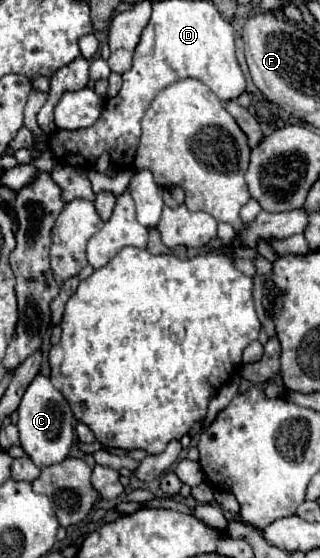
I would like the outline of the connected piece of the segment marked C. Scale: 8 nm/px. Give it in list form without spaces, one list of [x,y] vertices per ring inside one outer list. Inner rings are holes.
[[[38,373],[34,381],[28,385],[22,403],[18,407],[18,429],[20,429],[20,443],[28,457],[38,467],[48,467],[66,459],[72,443],[74,443],[74,427],[72,427],[72,411],[68,401],[62,393],[50,383],[48,377]]]

